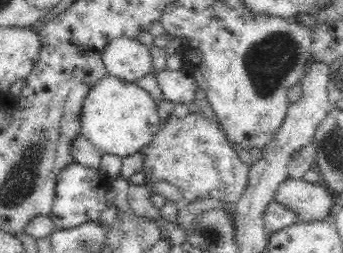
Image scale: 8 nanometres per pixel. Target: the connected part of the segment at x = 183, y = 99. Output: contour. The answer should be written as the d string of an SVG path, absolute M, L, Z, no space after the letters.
M170 69L152 70L161 90L162 99L188 105L194 100L196 82L186 71L170 71Z

